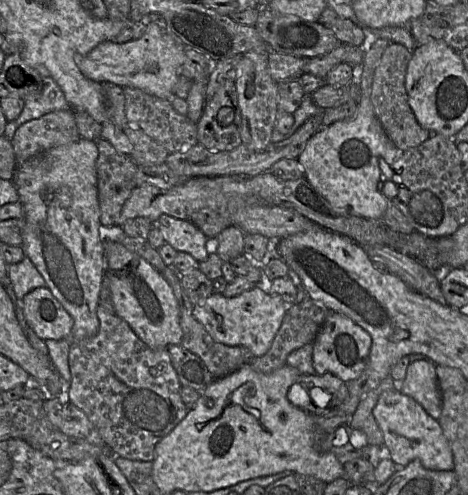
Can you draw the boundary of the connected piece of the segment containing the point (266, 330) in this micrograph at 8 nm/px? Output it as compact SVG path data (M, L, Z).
M255 287L234 297L213 293L204 304L194 305L193 315L211 337L229 346L247 347L256 357L265 355L282 324L288 304L281 296Z

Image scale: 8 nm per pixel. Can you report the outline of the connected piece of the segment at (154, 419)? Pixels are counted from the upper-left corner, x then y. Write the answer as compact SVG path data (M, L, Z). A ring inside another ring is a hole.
M101 305L97 308L99 319L99 329L97 333L86 339L69 339L69 369L71 379L68 383L67 396L69 402L81 409L91 423L96 427L107 448L114 456L121 456L130 460L153 461L155 456L155 446L168 435L187 415L189 408L183 403L180 395L181 383L172 365L170 354L167 349L151 349L148 347L131 329L129 324L114 313L106 311Z

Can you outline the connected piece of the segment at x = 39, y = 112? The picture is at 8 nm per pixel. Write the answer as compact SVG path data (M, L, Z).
M40 70L43 77L43 89L39 94L25 97L24 107L16 120L9 121L3 136L12 140L16 130L24 123L38 119L54 111L67 110L71 106L56 81L46 70Z

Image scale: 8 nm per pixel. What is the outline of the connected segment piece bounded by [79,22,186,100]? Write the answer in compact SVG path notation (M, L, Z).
M153 22L147 23L145 33L138 39L125 43L115 40L98 44L79 60L79 68L88 79L98 83L114 83L132 87L161 99L171 99L181 76L185 46L166 29Z

